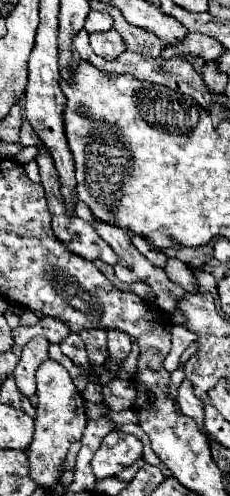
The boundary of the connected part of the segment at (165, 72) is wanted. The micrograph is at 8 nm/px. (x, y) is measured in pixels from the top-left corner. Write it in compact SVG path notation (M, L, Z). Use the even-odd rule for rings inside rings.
M85 28L75 34L75 38L73 38L73 48L77 50L77 54L79 54L83 60L91 62L91 64L97 66L99 70L115 72L115 74L127 74L127 72L129 72L129 74L133 74L137 80L163 84L163 86L167 86L167 88L171 88L171 90L177 90L177 92L181 92L181 94L187 94L187 96L195 98L203 108L207 108L207 110L211 108L211 96L213 96L213 94L211 94L211 90L207 90L207 84L203 82L201 74L193 68L193 64L191 64L191 60L189 60L187 56L173 56L173 58L161 58L161 56L157 56L157 58L149 58L149 56L143 56L143 54L137 54L137 52L127 50L127 52L123 52L123 54L119 56L119 60L107 62L105 58L97 56L97 54L91 50Z

